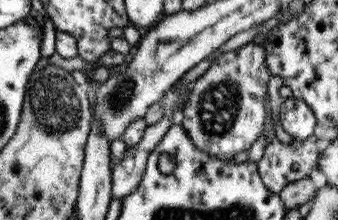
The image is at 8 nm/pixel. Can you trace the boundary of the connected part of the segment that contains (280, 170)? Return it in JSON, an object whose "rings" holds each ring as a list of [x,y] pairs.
{"rings":[[[268,96],[264,101],[264,128],[261,134],[265,136],[266,145],[263,150],[261,158],[255,162],[257,173],[263,182],[263,185],[270,189],[273,193],[278,193],[279,190],[286,184],[298,179],[304,179],[310,174],[311,170],[317,169],[317,158],[319,155],[318,148],[316,147],[317,138],[311,134],[305,140],[292,140],[291,143],[285,144],[274,135],[273,126],[270,118],[270,106]]]}

